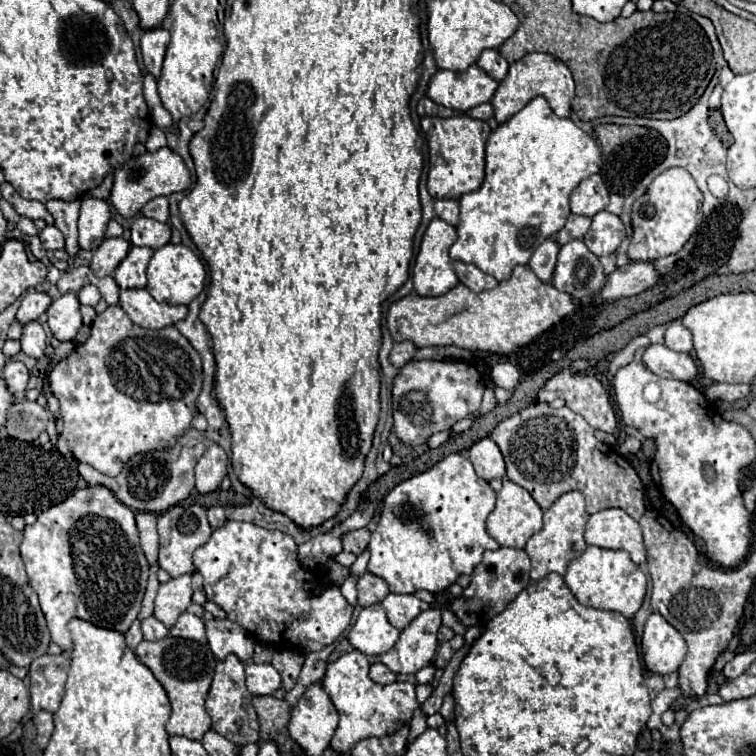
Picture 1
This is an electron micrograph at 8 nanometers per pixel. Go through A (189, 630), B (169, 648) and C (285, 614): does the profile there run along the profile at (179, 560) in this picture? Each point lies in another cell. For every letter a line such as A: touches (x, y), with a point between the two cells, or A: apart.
A: apart
B: apart
C: touches (196, 548)

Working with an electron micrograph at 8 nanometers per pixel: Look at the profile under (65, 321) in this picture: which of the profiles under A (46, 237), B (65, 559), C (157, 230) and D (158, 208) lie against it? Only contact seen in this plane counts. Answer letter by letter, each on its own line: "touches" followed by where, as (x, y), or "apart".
A: apart
B: apart
C: apart
D: apart

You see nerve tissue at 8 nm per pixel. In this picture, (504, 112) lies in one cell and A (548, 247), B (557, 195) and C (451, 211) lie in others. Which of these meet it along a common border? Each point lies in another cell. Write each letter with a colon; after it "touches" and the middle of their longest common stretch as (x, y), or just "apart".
A: apart
B: touches (528, 102)
C: apart

